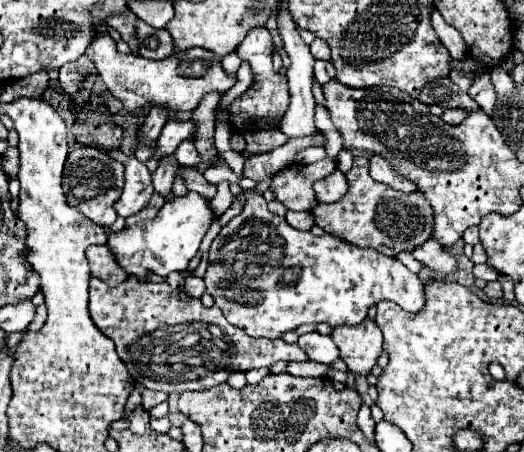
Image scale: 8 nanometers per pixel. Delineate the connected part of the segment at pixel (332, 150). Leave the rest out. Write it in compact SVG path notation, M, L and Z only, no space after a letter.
M318 128L324 136L326 136L326 152L332 160L336 160L338 152L342 150L342 140L340 140L340 134L336 128Z

